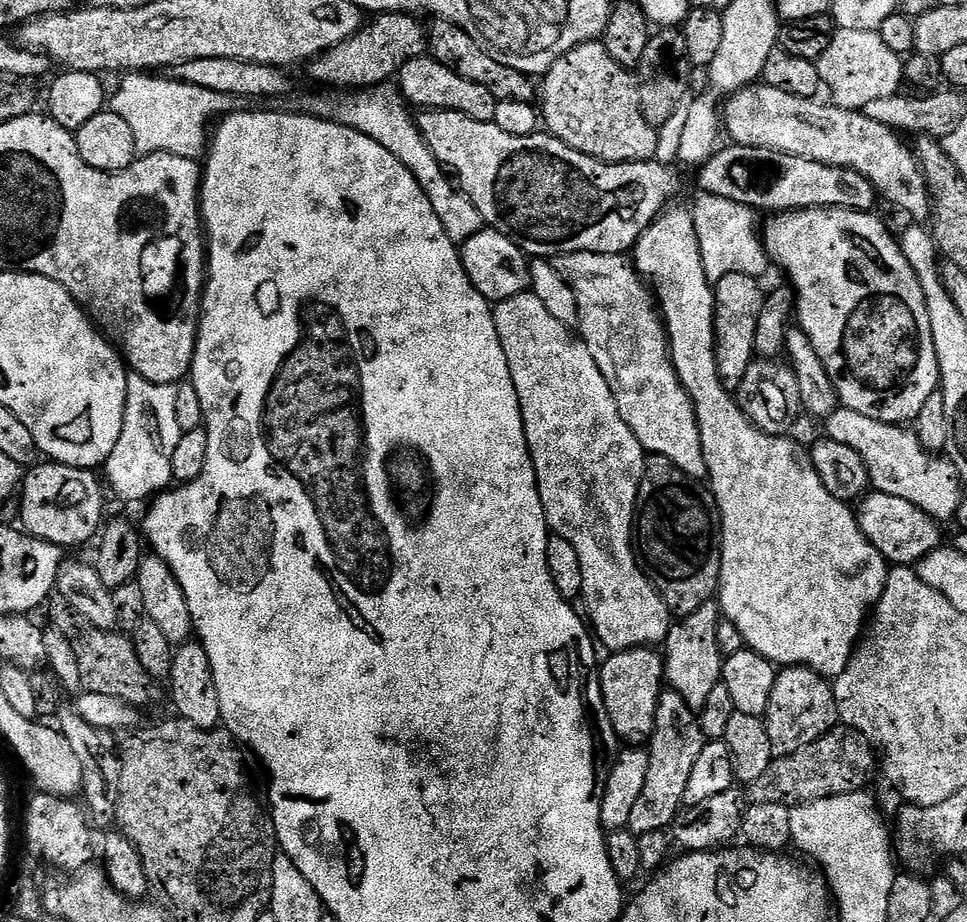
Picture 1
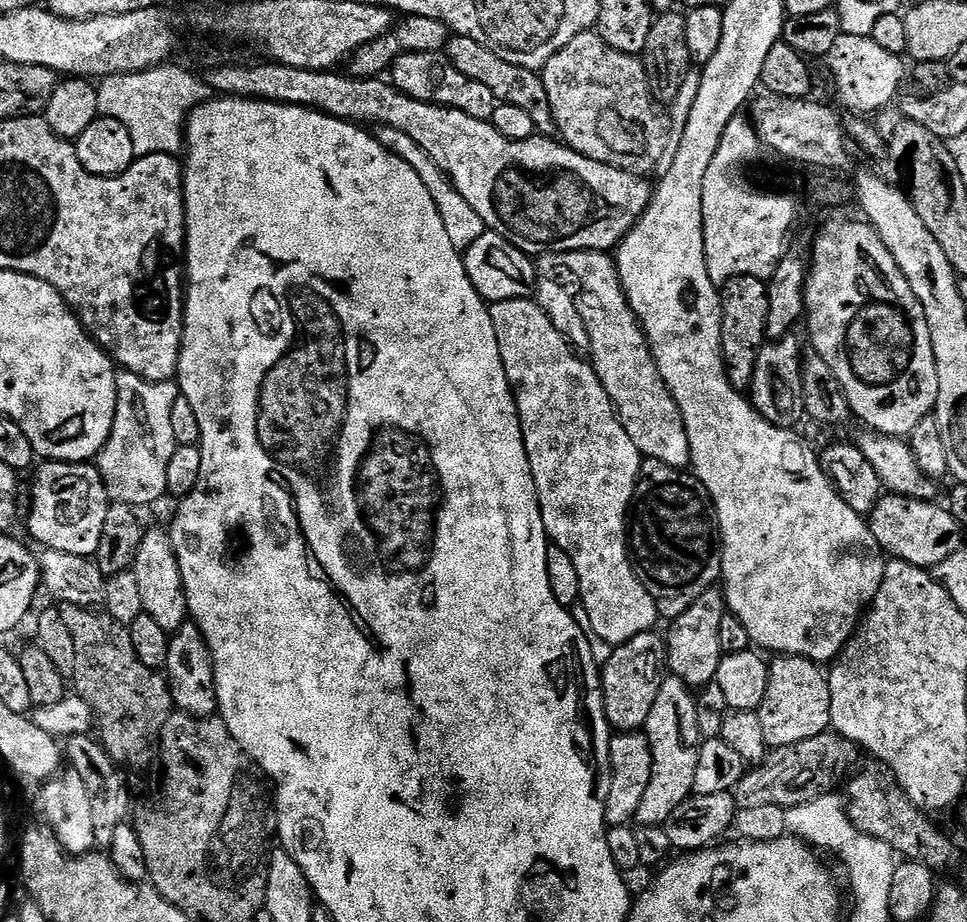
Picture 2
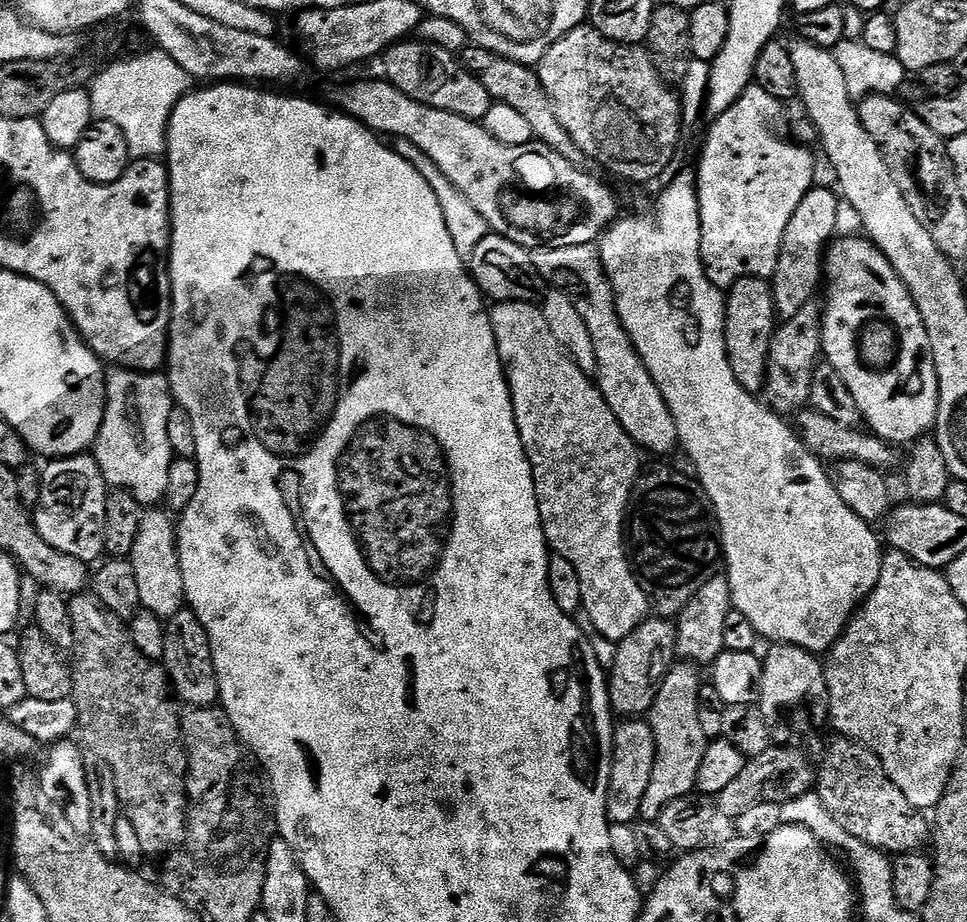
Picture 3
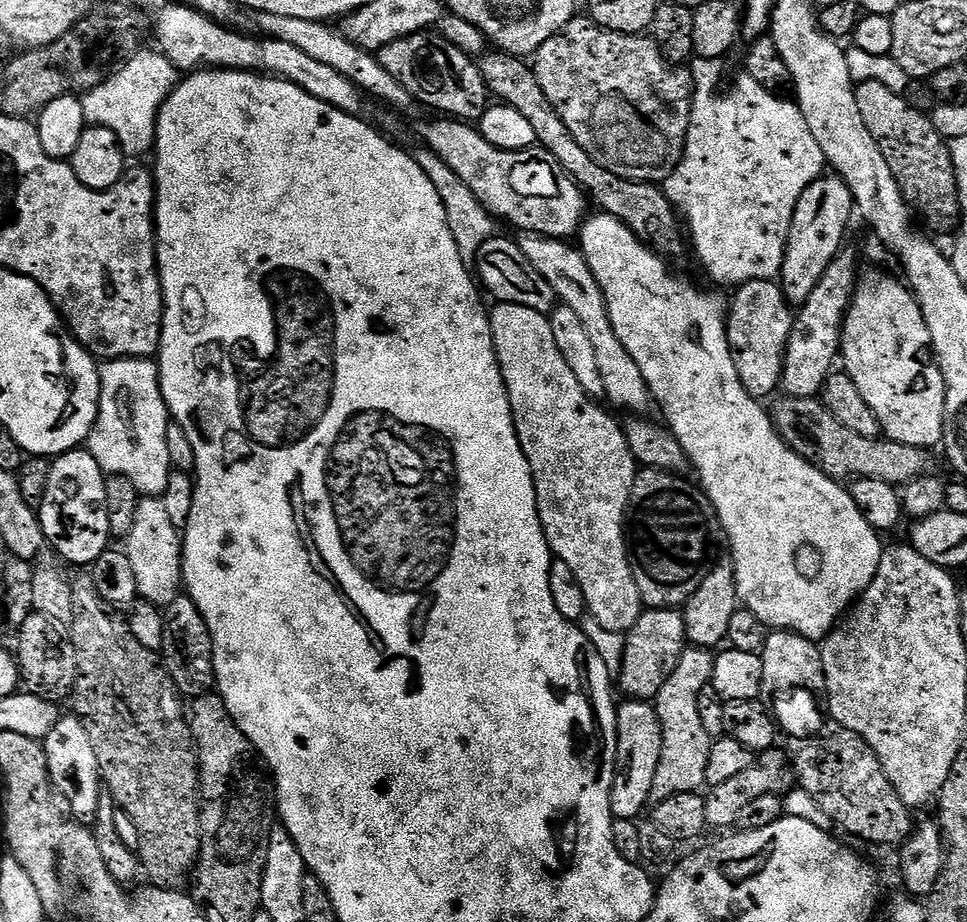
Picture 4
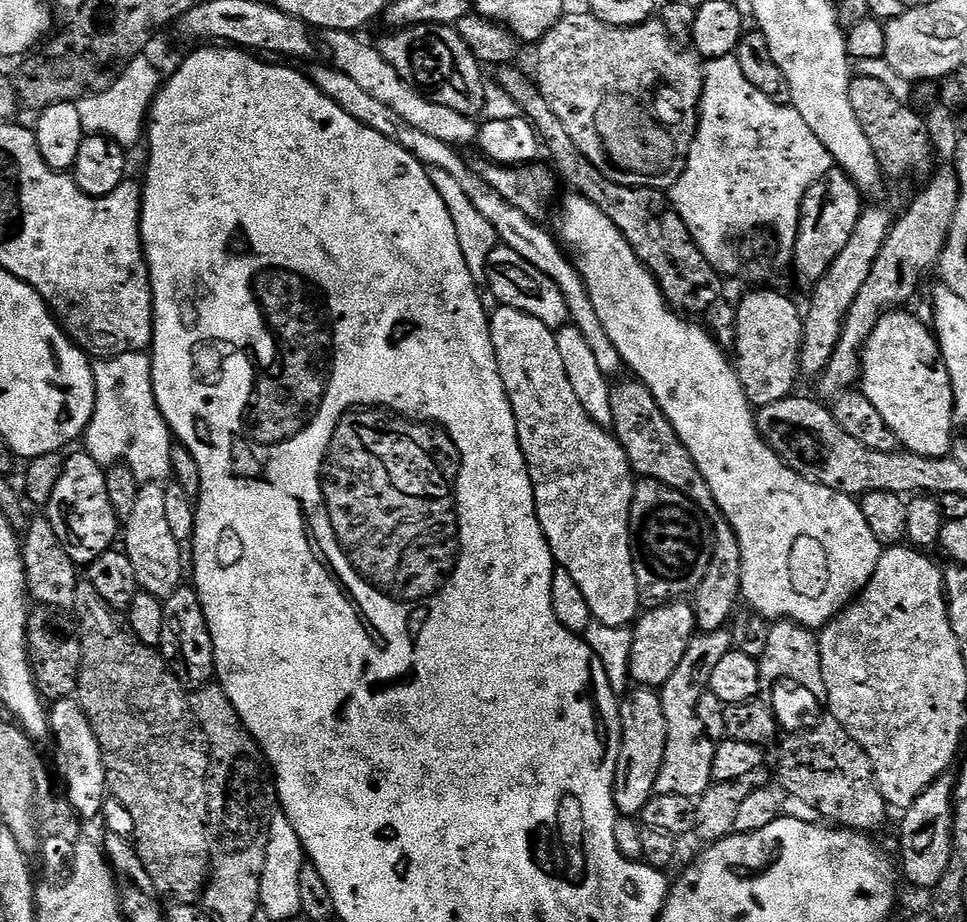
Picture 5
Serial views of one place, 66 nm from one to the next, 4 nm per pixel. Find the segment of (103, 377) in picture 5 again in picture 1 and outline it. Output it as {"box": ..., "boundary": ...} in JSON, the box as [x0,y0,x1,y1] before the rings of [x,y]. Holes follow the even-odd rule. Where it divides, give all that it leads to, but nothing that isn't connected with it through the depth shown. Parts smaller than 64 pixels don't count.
{"box":[102,374,182,504],"boundary":[[[135,374],[128,377],[126,414],[122,422],[122,434],[118,434],[118,446],[114,446],[114,454],[110,454],[108,461],[102,465],[102,472],[108,475],[107,487],[109,489],[112,487],[128,504],[136,504],[139,500],[151,501],[173,483],[174,449],[178,446],[182,435],[174,411],[175,397],[176,385],[174,384],[155,384]]]}

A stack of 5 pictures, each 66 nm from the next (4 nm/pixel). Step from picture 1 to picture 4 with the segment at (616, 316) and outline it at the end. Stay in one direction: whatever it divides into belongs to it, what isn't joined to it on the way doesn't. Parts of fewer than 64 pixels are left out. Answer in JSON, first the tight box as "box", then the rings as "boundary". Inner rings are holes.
{"box":[518,234,650,414],"boundary":[[[524,234],[518,240],[522,254],[530,258],[534,270],[550,282],[550,286],[556,291],[559,303],[565,308],[574,310],[586,326],[586,335],[590,343],[594,345],[594,355],[598,358],[598,370],[602,370],[602,382],[604,383],[604,396],[612,399],[620,408],[629,408],[629,413],[640,414],[647,404],[650,404],[650,393],[646,382],[642,378],[642,370],[630,358],[626,346],[618,342],[614,334],[614,326],[610,326],[608,307],[604,301],[602,290],[590,270],[590,266],[584,261],[584,254],[579,247],[562,240],[551,240],[548,236],[533,236]]]}

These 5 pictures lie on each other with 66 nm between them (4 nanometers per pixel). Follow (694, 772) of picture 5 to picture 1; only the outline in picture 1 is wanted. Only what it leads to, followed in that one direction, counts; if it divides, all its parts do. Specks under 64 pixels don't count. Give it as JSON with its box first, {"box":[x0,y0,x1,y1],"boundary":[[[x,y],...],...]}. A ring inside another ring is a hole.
{"box":[627,691,705,838],"boundary":[[[661,691],[660,705],[654,718],[654,731],[646,745],[648,754],[646,786],[642,786],[638,802],[634,802],[627,831],[639,838],[642,834],[671,829],[673,818],[682,810],[690,770],[694,770],[694,762],[698,762],[698,754],[702,754],[705,743],[694,709],[686,706],[686,702],[682,702],[677,692]]]}

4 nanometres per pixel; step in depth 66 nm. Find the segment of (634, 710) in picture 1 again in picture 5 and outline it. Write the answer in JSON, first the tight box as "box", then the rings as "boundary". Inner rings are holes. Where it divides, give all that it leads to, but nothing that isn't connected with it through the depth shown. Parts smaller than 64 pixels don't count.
{"box":[629,602,698,690],"boundary":[[[669,602],[663,604],[661,608],[647,609],[635,621],[631,631],[633,638],[629,660],[631,683],[641,688],[659,690],[670,678],[670,674],[678,670],[678,662],[682,662],[682,654],[686,654],[698,629],[691,603]]]}

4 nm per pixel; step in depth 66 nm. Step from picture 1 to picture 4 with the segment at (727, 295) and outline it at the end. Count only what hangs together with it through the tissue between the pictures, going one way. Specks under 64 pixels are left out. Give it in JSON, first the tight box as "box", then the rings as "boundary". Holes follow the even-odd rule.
{"box":[726,280,794,402],"boundary":[[[776,280],[746,282],[733,292],[736,293],[732,300],[730,296],[730,303],[726,308],[728,349],[734,358],[734,370],[738,370],[742,386],[755,400],[764,402],[772,391],[780,388],[794,308],[784,297],[784,292]]]}

